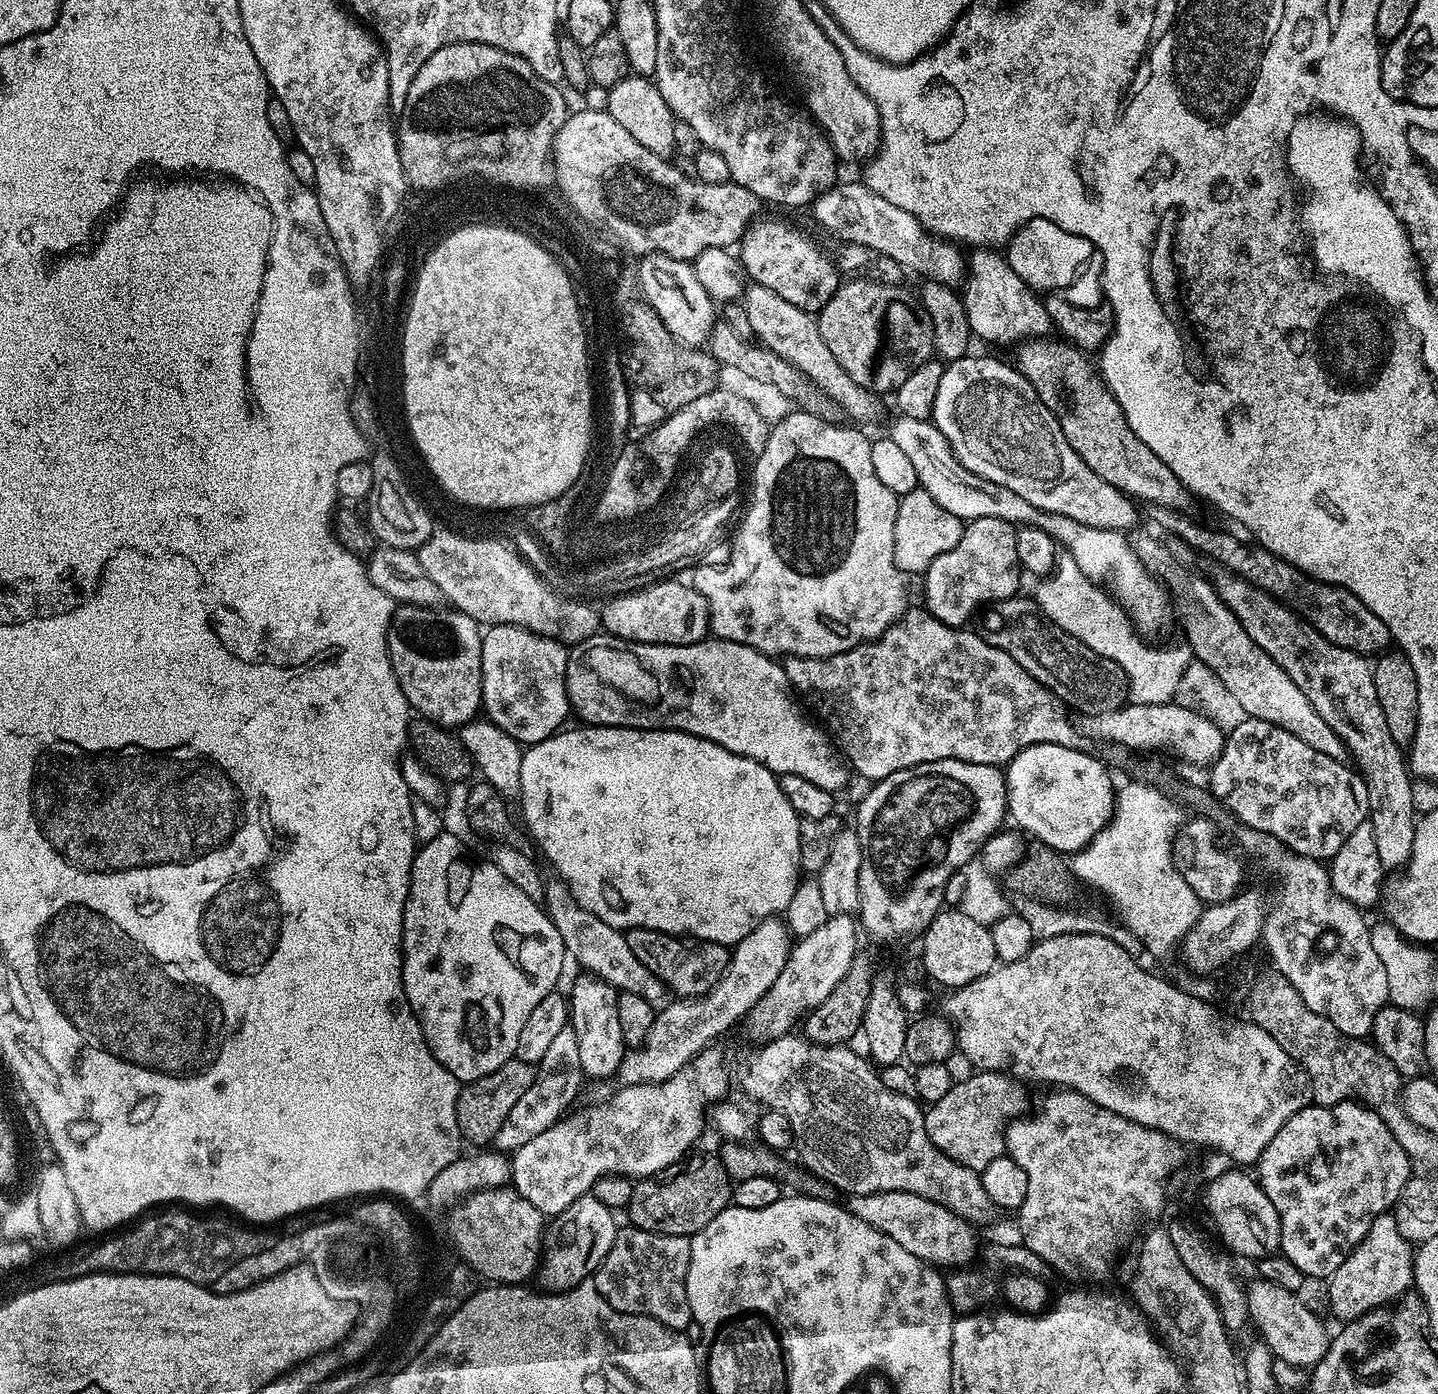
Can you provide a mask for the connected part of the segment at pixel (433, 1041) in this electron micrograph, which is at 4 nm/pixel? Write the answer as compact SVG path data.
M441 834L436 840L432 840L427 846L419 849L418 855L412 863L412 881L407 894L407 902L404 907L404 993L408 1004L414 1010L418 1022L424 1031L424 1040L430 1046L430 1050L436 1055L436 1060L446 1066L454 1074L454 1078L461 1082L471 1082L482 1078L484 1073L498 1070L501 1064L516 1054L516 1039L522 1034L522 1026L526 1018L530 1018L530 1010L538 1006L542 998L546 998L548 992L557 987L556 976L564 972L564 960L566 953L562 938L556 935L554 922L548 919L547 911L542 910L539 903L524 896L522 890L516 888L514 883L507 880L506 875L498 870L498 866L491 862L475 864L472 856L466 849L460 848L456 840L451 840L448 834Z

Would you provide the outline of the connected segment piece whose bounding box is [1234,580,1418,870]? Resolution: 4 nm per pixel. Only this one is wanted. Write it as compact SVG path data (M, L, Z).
M1244 581L1244 612L1236 608L1234 615L1242 622L1242 630L1294 678L1294 683L1322 718L1334 729L1345 745L1352 747L1360 759L1364 785L1368 788L1368 810L1374 830L1374 842L1378 842L1378 856L1385 869L1400 870L1412 857L1414 834L1418 823L1416 800L1412 797L1413 777L1406 763L1401 745L1390 738L1390 726L1386 726L1386 714L1378 702L1378 690L1374 690L1372 664L1367 655L1328 641L1311 625L1300 622L1300 616L1287 608L1283 599L1273 596L1250 581Z

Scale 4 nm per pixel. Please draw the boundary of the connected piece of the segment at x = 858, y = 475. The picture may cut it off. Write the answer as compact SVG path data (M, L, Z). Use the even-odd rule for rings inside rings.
M793 410L771 427L766 446L755 459L756 469L752 472L752 505L749 506L748 513L736 532L736 540L731 541L732 552L729 554L729 560L719 566L705 567L705 572L694 580L695 588L708 599L711 635L717 640L745 644L773 658L827 658L856 648L859 644L866 644L869 640L877 640L891 624L896 624L902 619L905 612L909 611L910 604L909 577L896 564L894 556L898 496L886 486L882 486L877 471L874 470L871 439L854 428L837 427L810 412Z

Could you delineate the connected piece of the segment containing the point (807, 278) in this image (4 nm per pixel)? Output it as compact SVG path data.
M772 216L765 220L757 218L749 224L738 241L738 255L752 284L774 290L786 302L813 314L830 302L842 283L841 269L833 257L831 260L826 253L820 252L819 246L808 240L802 229Z

